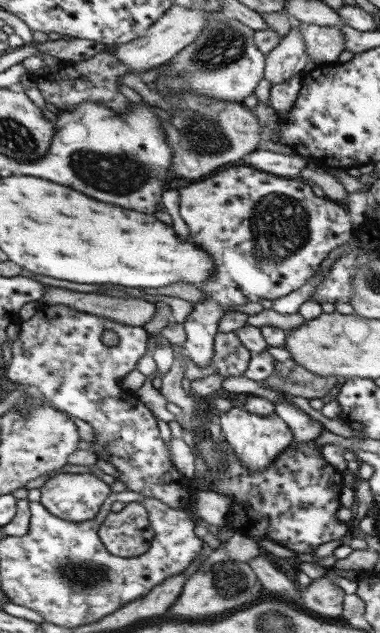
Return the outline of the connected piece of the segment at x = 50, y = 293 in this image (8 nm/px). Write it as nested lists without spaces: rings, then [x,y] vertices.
[[[46,286],[41,295],[40,300],[46,304],[64,304],[74,310],[108,318],[124,326],[142,327],[154,314],[154,302],[136,297],[121,298],[98,293],[72,292],[52,286]]]

